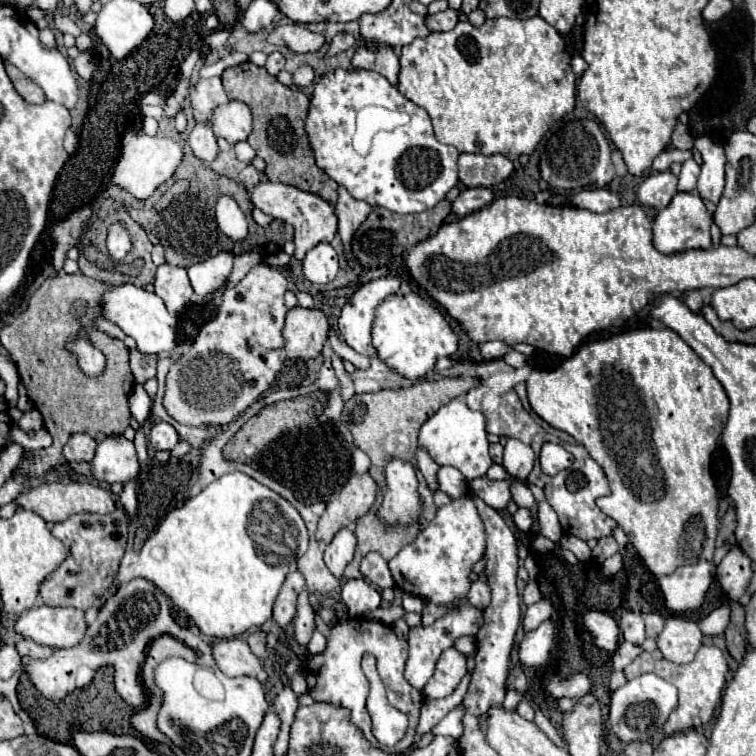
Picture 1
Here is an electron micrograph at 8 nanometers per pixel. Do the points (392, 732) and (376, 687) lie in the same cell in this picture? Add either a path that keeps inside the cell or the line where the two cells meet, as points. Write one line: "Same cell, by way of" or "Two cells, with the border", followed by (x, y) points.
Same cell, by way of (380, 711)

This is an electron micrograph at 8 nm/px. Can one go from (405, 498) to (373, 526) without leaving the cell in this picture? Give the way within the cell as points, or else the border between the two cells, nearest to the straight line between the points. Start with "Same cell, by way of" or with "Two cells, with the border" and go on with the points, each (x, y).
Two cells, with the border (377, 513), (387, 525), (409, 523), (415, 520), (421, 514), (421, 502), (417, 491), (418, 474)

